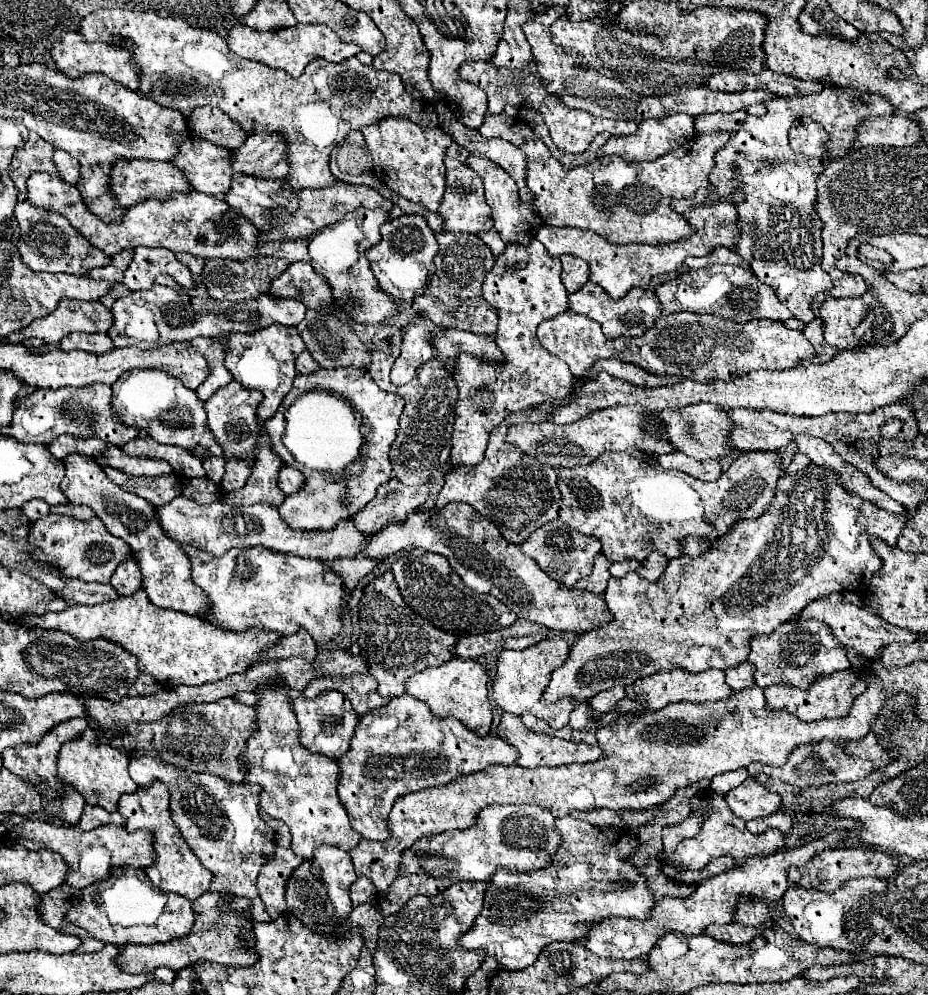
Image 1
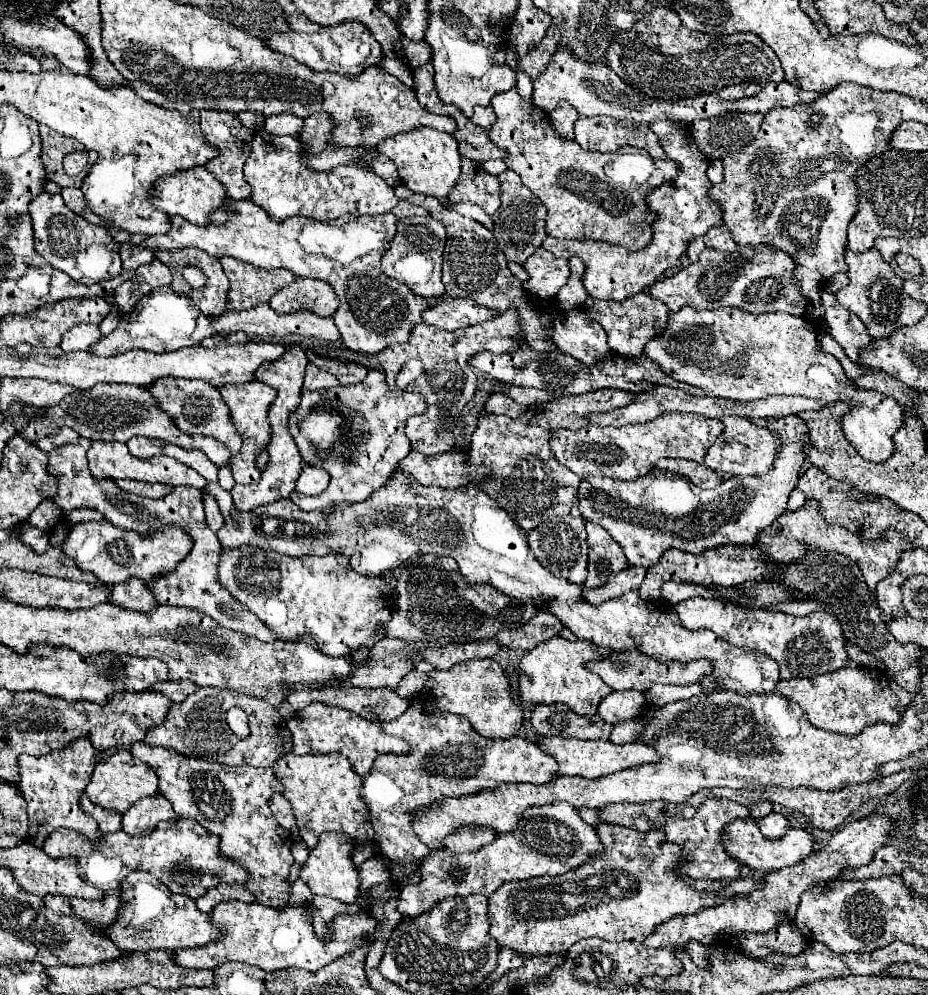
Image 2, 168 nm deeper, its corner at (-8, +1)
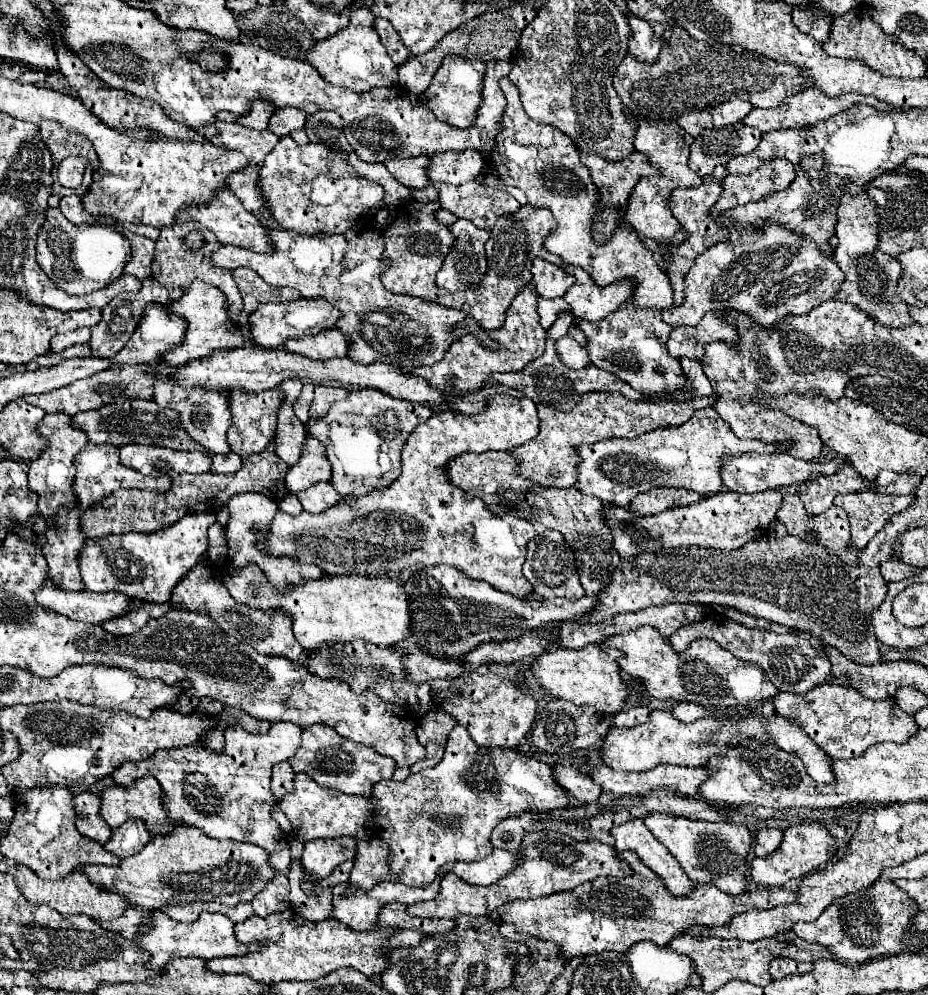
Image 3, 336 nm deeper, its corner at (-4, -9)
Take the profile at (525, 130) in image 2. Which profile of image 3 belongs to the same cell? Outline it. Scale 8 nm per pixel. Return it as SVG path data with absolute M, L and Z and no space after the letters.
M510 78L500 80L500 88L506 96L506 108L502 114L502 130L496 136L496 146L492 150L492 164L506 184L520 188L528 202L538 208L548 208L554 214L556 228L544 240L544 248L560 256L566 264L582 266L596 284L606 286L622 278L636 278L640 284L634 290L634 304L640 308L664 310L672 304L672 284L668 275L654 261L653 253L644 248L642 240L636 236L632 226L620 214L618 228L606 244L598 244L592 236L594 216L600 208L600 192L592 182L590 170L580 162L576 144L552 124L534 122L520 104L518 88Z

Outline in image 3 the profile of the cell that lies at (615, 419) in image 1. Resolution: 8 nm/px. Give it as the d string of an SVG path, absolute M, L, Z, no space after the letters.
M710 406L696 410L694 416L678 428L658 428L636 438L608 438L590 446L578 446L580 458L576 472L576 488L582 494L592 494L604 504L628 506L638 492L646 492L654 486L682 486L698 492L700 496L716 494L722 486L718 478L720 456L742 452L782 452L782 446L764 444L760 440L740 440L730 426Z

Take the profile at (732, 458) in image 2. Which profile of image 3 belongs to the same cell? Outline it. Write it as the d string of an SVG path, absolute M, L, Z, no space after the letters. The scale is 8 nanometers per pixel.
M746 452L742 456L726 456L722 458L722 468L720 468L720 476L722 476L722 484L728 490L734 492L764 492L768 488L782 488L788 484L804 484L814 480L820 474L834 474L840 464L844 462L844 458L836 456L830 462L806 462L806 460L798 460L786 452L774 452L774 454L756 454L756 452Z

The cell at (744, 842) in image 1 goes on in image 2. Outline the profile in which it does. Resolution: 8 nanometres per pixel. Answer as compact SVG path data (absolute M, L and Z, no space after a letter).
M746 818L746 820L734 820L726 826L726 850L744 866L752 868L752 870L762 870L762 872L774 872L774 870L780 870L780 868L786 868L786 866L794 866L798 862L802 862L806 856L812 854L814 850L814 844L816 844L816 838L806 832L806 830L796 830L796 828L790 828L782 838L778 840L766 840L756 822L752 818Z

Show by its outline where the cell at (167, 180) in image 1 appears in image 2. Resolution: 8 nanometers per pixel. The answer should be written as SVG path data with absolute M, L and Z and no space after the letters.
M204 166L192 168L192 170L184 170L178 174L170 174L166 178L158 180L158 186L154 188L154 198L152 198L154 206L168 212L170 216L182 216L184 220L198 224L198 226L208 226L210 224L210 214L214 210L228 210L228 192L222 186L222 182L218 182L218 178L208 172Z

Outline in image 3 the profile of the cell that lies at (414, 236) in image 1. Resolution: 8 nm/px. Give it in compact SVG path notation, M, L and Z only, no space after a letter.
M406 202L400 208L400 214L394 222L384 230L385 248L384 257L390 259L390 264L384 268L380 280L390 292L404 292L410 296L418 296L426 302L436 302L438 286L436 274L444 262L446 252L454 244L452 232L434 220L436 204L422 204L422 202Z

